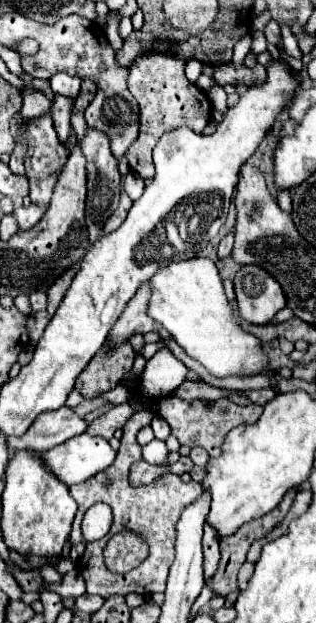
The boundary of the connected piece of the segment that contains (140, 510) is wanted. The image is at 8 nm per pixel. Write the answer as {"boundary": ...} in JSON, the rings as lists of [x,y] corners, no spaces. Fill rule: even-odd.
{"boundary":[[[137,411],[133,413],[127,423],[123,425],[123,437],[121,437],[121,447],[117,451],[117,457],[115,461],[111,463],[111,469],[105,469],[103,473],[97,473],[97,477],[89,477],[87,481],[79,483],[79,485],[71,485],[69,487],[69,493],[71,497],[77,501],[79,509],[77,509],[77,515],[75,515],[75,521],[73,521],[73,531],[71,531],[71,537],[69,541],[75,543],[75,541],[83,541],[83,535],[81,535],[81,519],[85,515],[85,511],[93,505],[93,503],[107,503],[113,511],[113,525],[109,529],[109,533],[99,539],[99,541],[91,541],[91,543],[85,543],[85,553],[81,555],[79,559],[79,573],[85,580],[86,592],[95,593],[95,595],[101,595],[101,597],[111,597],[111,595],[123,595],[125,597],[129,593],[136,593],[139,595],[149,595],[149,593],[155,593],[155,591],[165,591],[165,581],[167,581],[167,573],[169,573],[169,567],[171,567],[171,561],[175,557],[175,525],[181,517],[181,511],[191,505],[191,501],[195,501],[195,497],[201,495],[203,487],[201,483],[195,483],[195,481],[181,481],[179,475],[163,475],[161,479],[149,483],[149,485],[141,485],[141,487],[131,487],[129,481],[127,481],[127,475],[129,475],[129,467],[131,463],[137,463],[141,461],[141,445],[137,443],[135,435],[141,427],[149,425],[153,419],[153,413],[151,411]],[[111,477],[111,485],[105,485],[105,481]],[[131,529],[137,529],[139,535],[149,543],[149,555],[147,559],[135,567],[133,571],[125,573],[125,575],[115,575],[111,573],[105,563],[103,563],[103,547],[107,545],[107,539],[111,537],[111,533],[121,533],[121,531],[131,531]]]}

